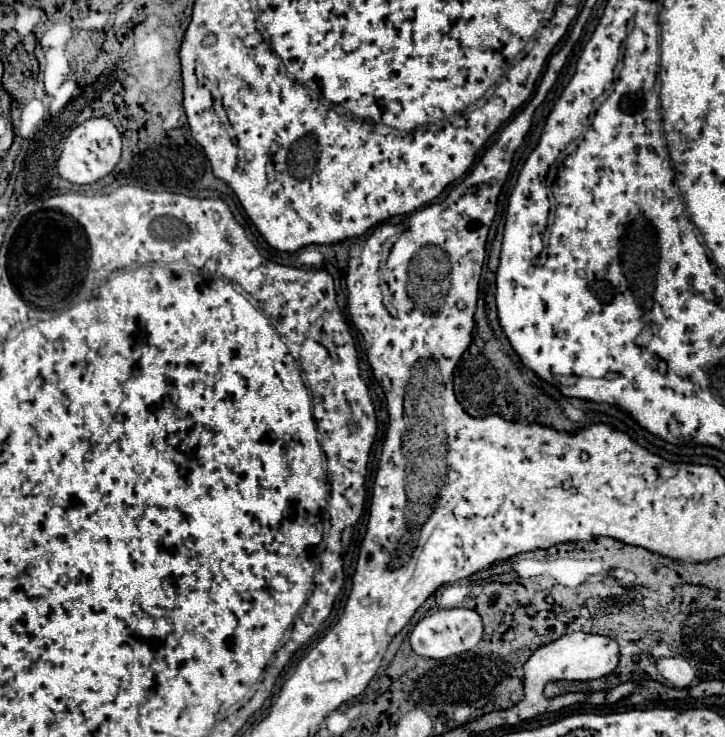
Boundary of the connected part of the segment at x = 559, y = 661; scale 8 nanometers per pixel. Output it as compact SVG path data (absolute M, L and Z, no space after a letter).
M584 632L566 634L560 640L540 646L524 664L524 690L528 696L528 718L544 714L548 698L544 698L544 686L552 680L594 680L608 676L618 666L618 644L608 636L594 636Z

